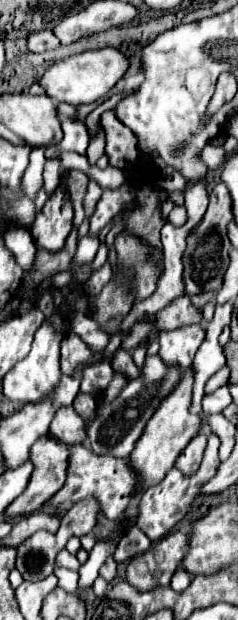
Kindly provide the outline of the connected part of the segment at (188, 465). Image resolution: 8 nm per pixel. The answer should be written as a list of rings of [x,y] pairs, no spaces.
[[[204,429],[202,433],[198,433],[188,445],[186,449],[180,453],[180,457],[176,459],[176,469],[180,469],[186,477],[194,475],[200,467],[202,455],[204,455],[204,447],[206,447],[206,435],[210,435],[210,429]]]

